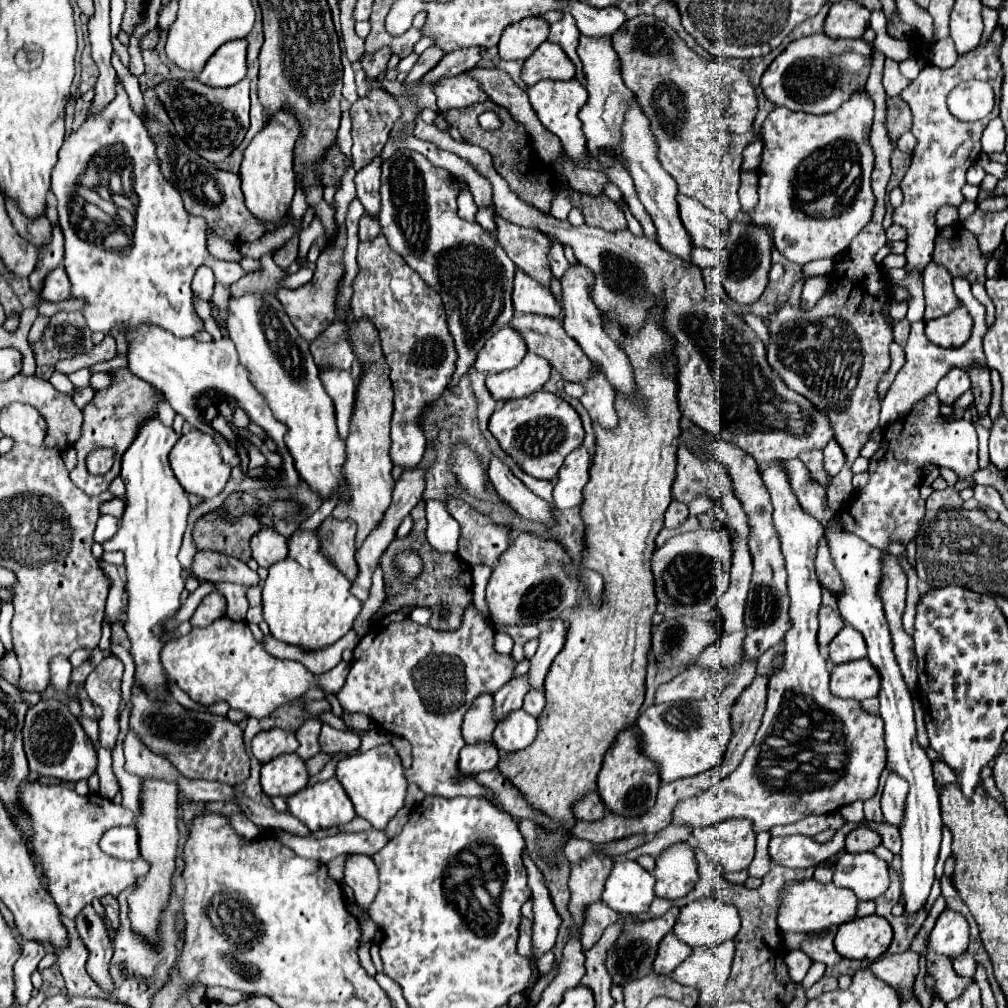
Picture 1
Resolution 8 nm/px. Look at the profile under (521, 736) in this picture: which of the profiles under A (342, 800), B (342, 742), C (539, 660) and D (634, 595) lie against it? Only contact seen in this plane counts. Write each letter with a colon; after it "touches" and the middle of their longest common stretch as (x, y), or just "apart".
A: apart
B: apart
C: apart
D: touches (530, 744)

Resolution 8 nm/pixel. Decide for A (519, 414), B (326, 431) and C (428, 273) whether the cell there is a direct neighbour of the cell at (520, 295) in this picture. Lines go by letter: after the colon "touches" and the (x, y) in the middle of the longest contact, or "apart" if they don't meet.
A: apart
B: apart
C: touches (512, 290)

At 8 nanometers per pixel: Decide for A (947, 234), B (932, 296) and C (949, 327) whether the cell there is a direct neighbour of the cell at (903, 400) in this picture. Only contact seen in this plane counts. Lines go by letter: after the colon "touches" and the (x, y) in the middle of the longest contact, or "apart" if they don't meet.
A: touches (963, 278)
B: touches (954, 290)
C: touches (953, 347)

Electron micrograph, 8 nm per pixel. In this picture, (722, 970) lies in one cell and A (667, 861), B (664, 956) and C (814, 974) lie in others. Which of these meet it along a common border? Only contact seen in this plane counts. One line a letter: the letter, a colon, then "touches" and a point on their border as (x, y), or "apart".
A: apart
B: touches (679, 965)
C: apart

